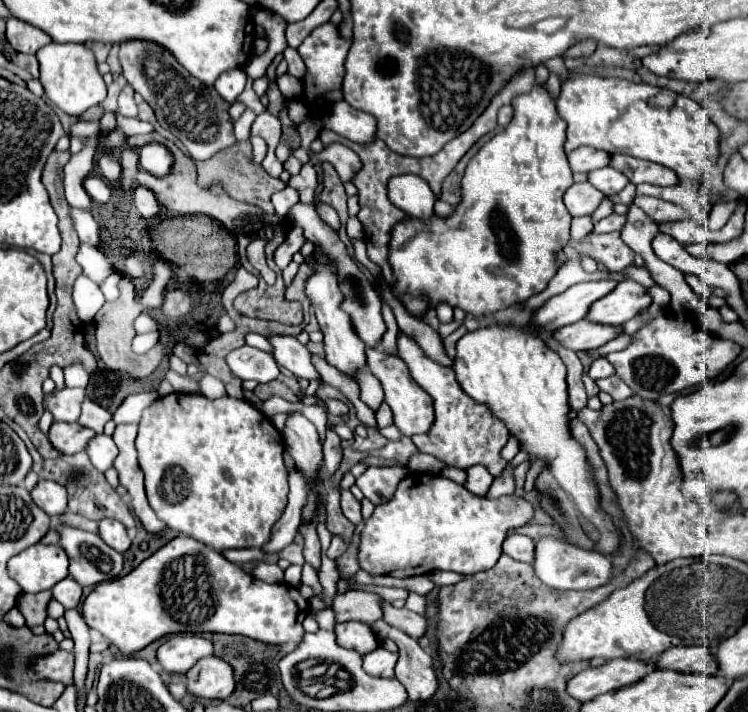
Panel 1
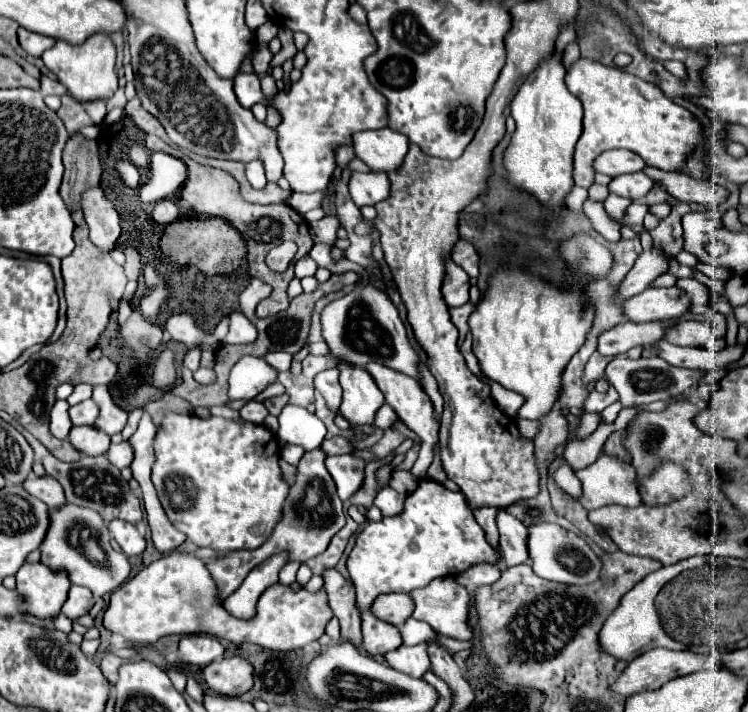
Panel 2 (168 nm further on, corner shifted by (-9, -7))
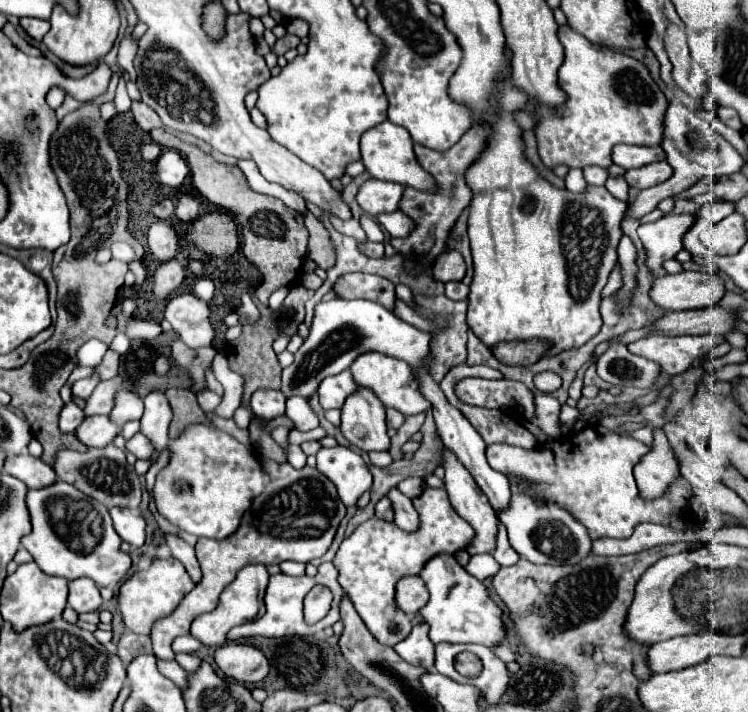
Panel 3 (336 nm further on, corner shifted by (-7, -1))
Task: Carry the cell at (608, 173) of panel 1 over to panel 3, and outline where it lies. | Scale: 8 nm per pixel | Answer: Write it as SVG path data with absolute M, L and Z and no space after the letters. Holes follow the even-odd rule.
M663 160L663 162L655 162L655 164L627 170L625 180L629 186L635 186L637 190L645 190L649 186L657 186L659 182L665 182L671 174L673 174L671 166Z

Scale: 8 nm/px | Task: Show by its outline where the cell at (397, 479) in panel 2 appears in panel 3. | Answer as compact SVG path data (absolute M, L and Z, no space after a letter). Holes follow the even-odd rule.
M405 478L405 480L401 480L401 482L397 484L397 488L399 488L405 496L415 498L415 496L419 496L419 494L423 492L425 482L423 482L423 478Z

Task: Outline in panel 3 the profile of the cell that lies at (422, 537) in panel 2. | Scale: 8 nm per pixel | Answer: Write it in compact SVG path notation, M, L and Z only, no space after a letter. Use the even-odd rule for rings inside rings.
M425 488L421 496L413 498L413 506L419 512L419 530L405 532L393 522L383 522L373 516L341 542L333 558L333 564L339 570L339 584L367 630L385 646L395 646L407 638L413 628L411 618L395 606L395 584L399 578L419 574L435 554L457 554L459 550L465 550L475 536L475 530L451 508L445 488Z

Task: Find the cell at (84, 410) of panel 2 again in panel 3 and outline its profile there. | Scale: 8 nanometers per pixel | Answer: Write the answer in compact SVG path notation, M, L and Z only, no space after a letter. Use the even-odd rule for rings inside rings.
M113 378L107 382L99 382L99 386L93 390L91 398L85 400L85 416L93 416L93 414L109 414L109 410L113 408L113 396L117 392L117 388L121 386L121 378Z

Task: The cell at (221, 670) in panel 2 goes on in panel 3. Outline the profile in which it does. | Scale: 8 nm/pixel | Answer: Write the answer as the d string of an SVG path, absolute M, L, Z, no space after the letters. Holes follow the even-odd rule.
M225 644L215 650L217 668L237 682L259 682L269 672L269 662L261 650L249 644Z

